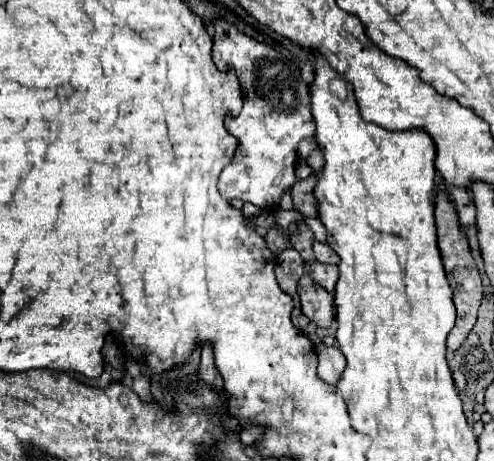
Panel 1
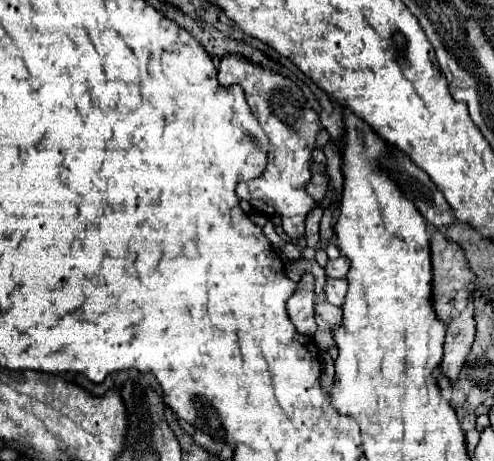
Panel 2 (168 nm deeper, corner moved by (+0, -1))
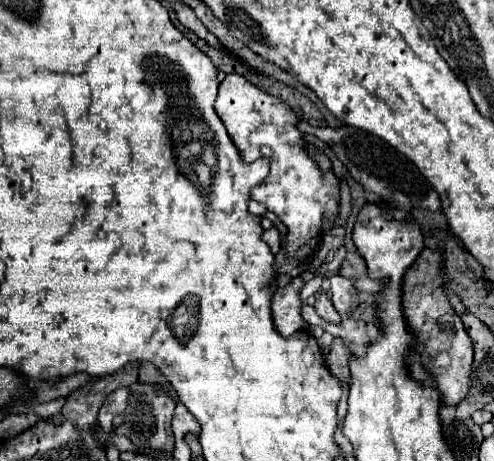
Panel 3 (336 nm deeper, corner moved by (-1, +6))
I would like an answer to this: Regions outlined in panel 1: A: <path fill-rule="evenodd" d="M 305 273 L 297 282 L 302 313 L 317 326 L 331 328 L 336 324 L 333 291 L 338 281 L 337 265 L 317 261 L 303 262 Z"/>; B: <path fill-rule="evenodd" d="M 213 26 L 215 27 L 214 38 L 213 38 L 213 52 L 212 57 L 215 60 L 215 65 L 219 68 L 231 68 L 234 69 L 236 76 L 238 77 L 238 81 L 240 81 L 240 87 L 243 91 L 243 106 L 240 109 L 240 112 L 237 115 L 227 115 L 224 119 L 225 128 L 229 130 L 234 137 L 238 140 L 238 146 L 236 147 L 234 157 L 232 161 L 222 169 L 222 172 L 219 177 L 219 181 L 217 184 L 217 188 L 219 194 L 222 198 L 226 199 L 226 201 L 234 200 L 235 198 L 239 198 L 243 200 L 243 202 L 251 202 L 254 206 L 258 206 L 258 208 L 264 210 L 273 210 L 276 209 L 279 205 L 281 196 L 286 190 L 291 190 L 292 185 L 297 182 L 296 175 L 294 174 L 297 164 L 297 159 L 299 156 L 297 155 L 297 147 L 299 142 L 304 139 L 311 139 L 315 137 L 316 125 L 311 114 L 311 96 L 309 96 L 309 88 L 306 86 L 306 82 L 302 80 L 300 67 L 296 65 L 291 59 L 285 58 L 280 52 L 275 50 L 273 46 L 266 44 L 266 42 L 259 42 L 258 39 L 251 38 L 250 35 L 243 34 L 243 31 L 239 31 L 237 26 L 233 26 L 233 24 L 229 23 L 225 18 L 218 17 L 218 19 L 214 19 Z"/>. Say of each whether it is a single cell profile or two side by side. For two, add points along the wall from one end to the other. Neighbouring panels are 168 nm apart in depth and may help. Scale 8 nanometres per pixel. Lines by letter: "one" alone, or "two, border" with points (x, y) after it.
A: two, border (305, 273), (319, 284), (332, 293)
B: one

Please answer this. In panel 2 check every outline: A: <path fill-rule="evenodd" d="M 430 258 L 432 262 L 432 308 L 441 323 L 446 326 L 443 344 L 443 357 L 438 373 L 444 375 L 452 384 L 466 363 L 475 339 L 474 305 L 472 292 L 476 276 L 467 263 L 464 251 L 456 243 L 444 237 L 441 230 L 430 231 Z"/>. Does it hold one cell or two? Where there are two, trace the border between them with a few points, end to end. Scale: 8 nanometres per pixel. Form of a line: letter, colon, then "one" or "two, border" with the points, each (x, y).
A: one

